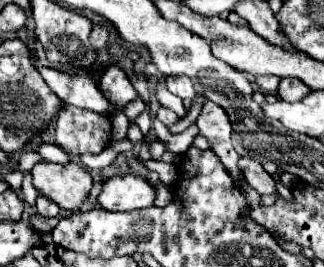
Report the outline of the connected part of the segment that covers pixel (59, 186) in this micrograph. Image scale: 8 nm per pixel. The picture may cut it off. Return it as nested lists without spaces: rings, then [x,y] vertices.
[[[39,161],[31,169],[31,175],[39,195],[45,195],[61,209],[69,211],[77,211],[93,187],[91,175],[77,163],[59,165]]]

